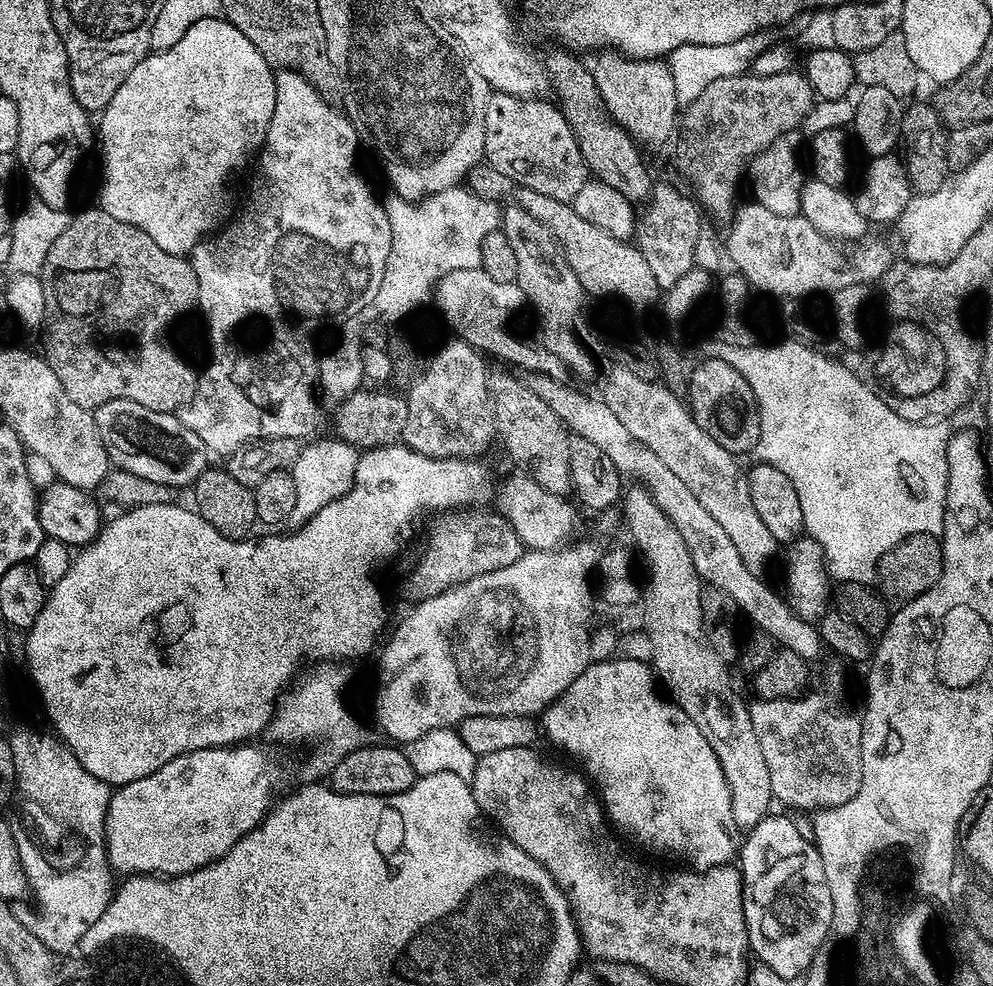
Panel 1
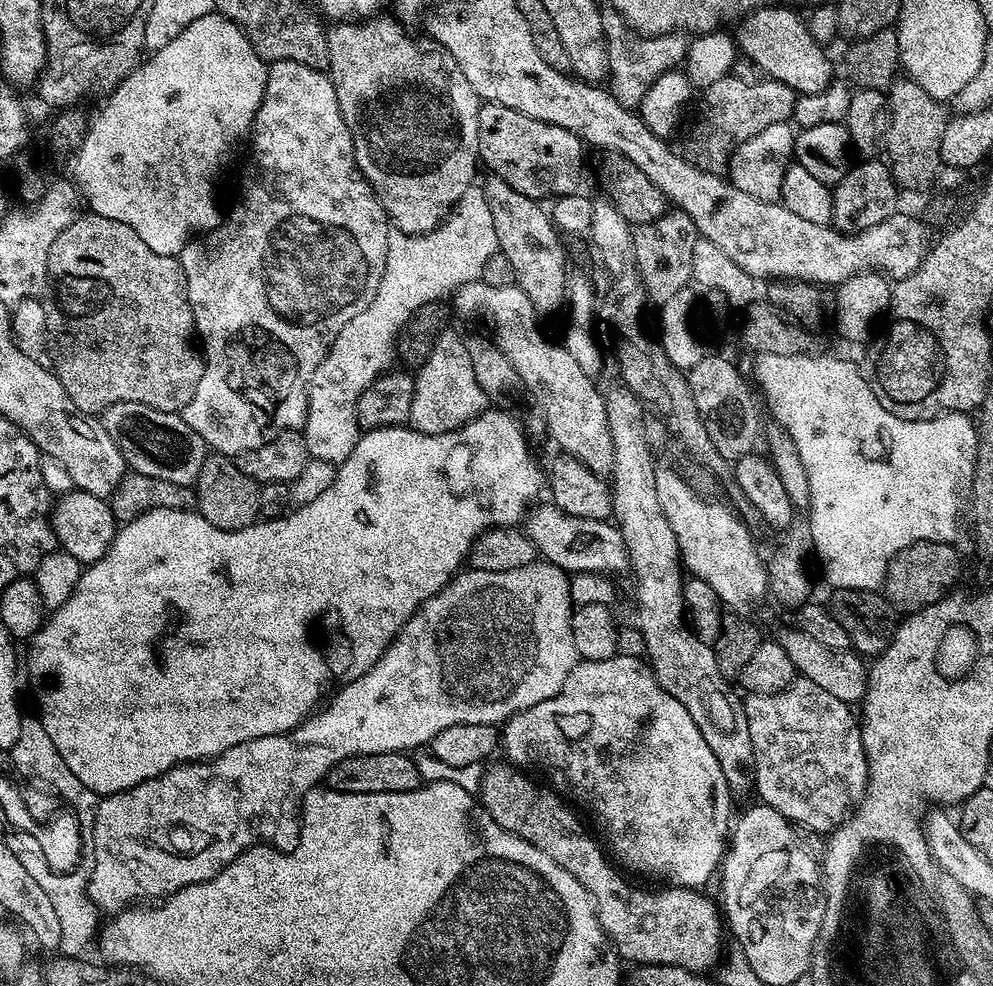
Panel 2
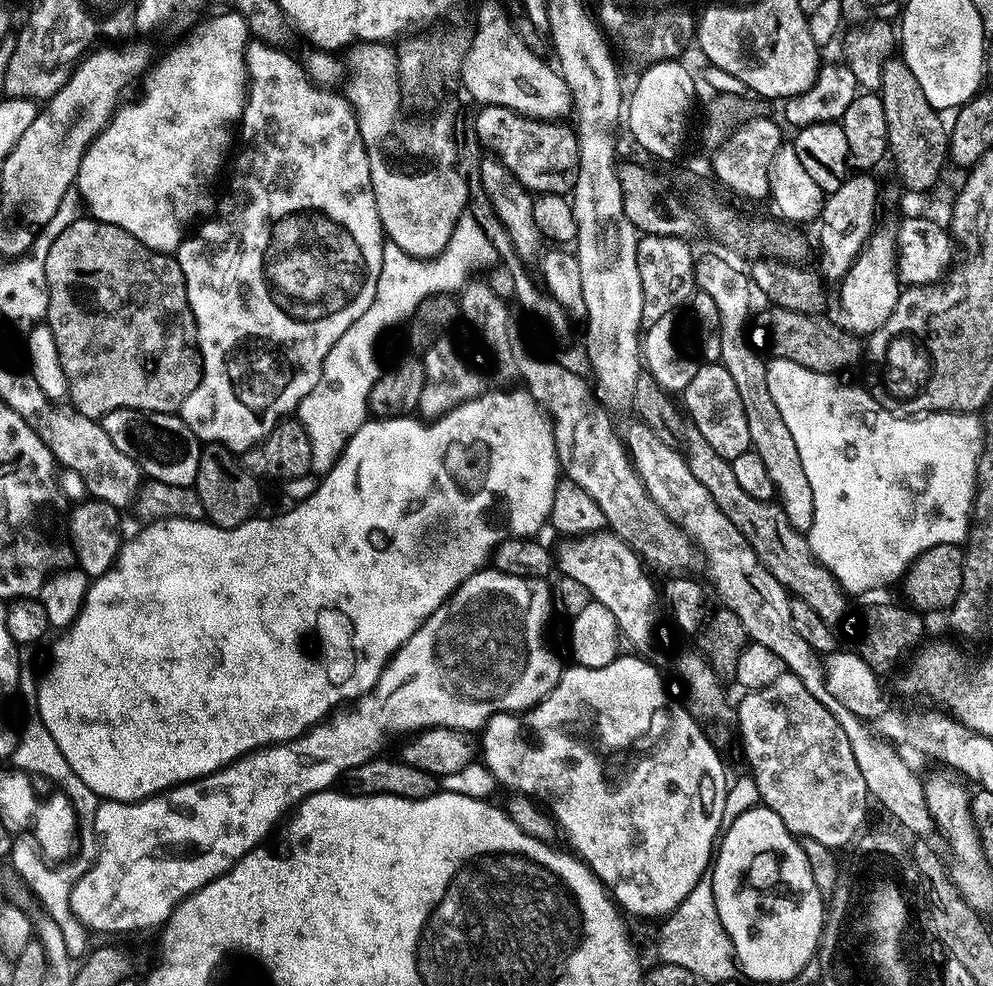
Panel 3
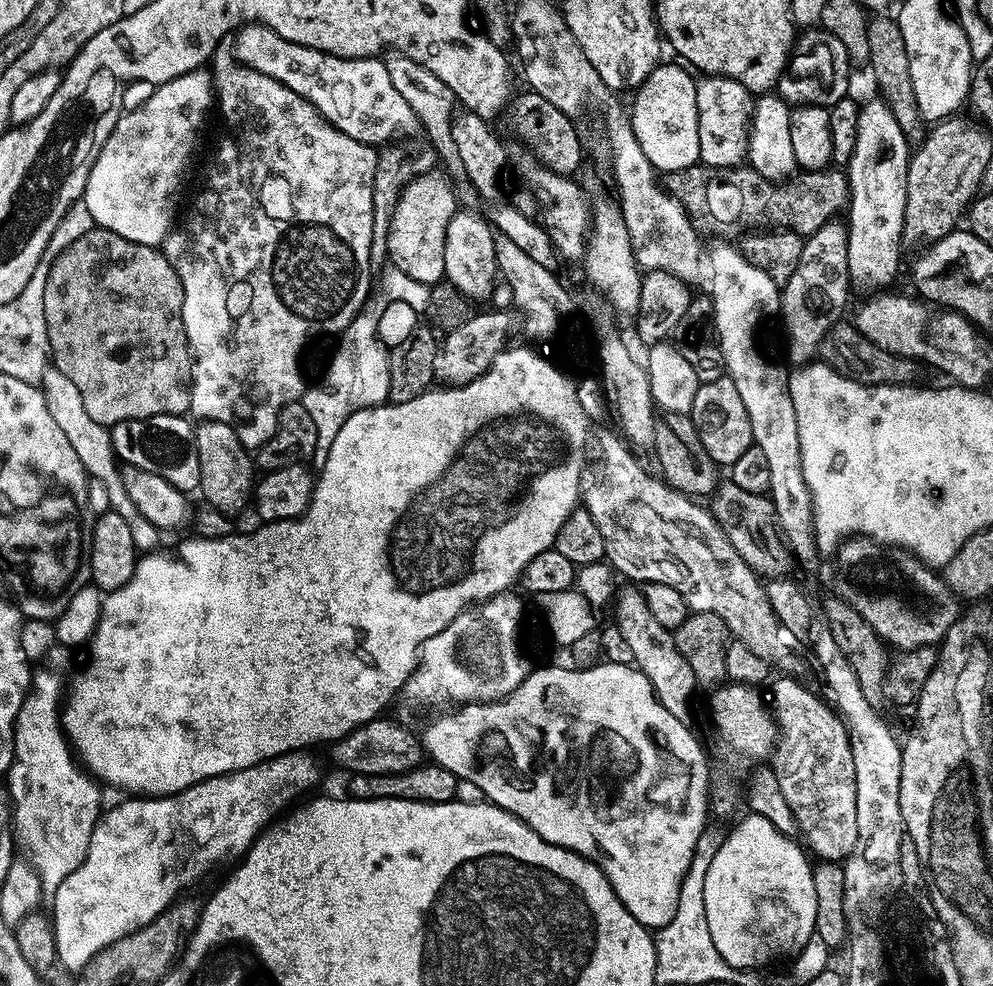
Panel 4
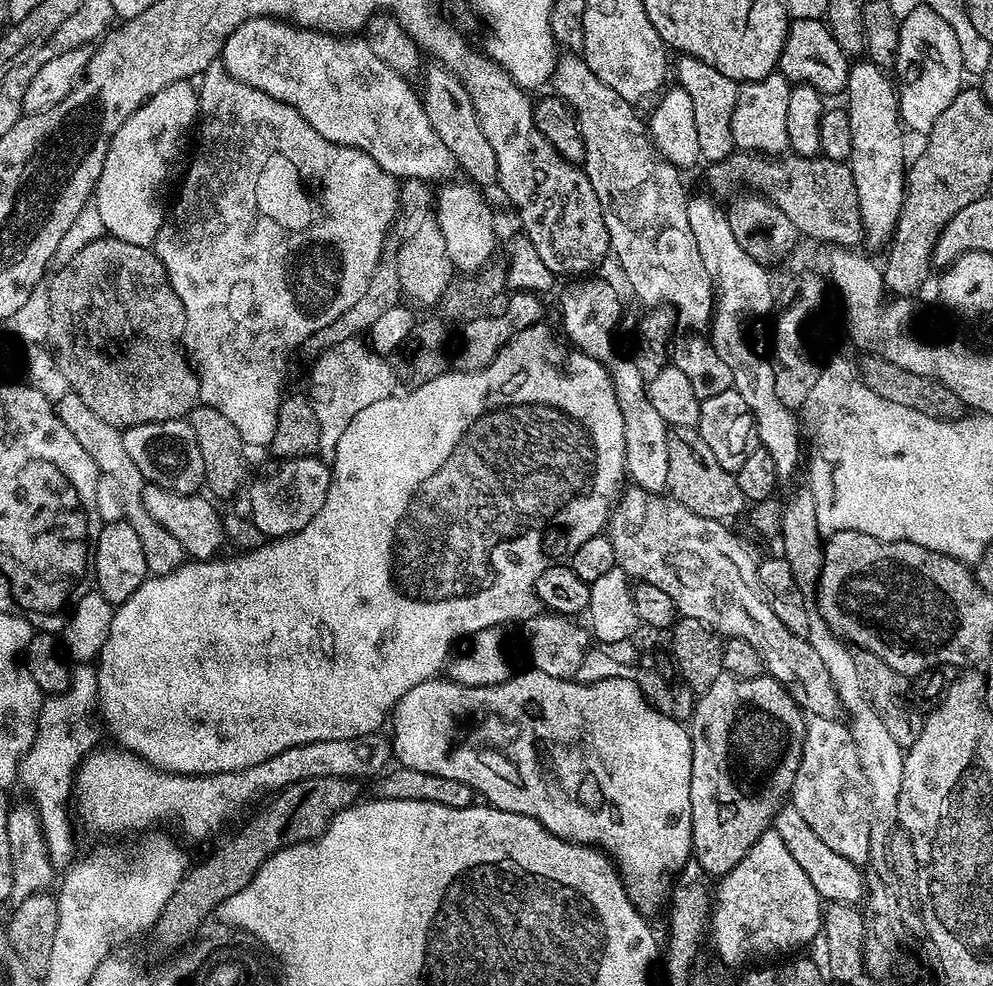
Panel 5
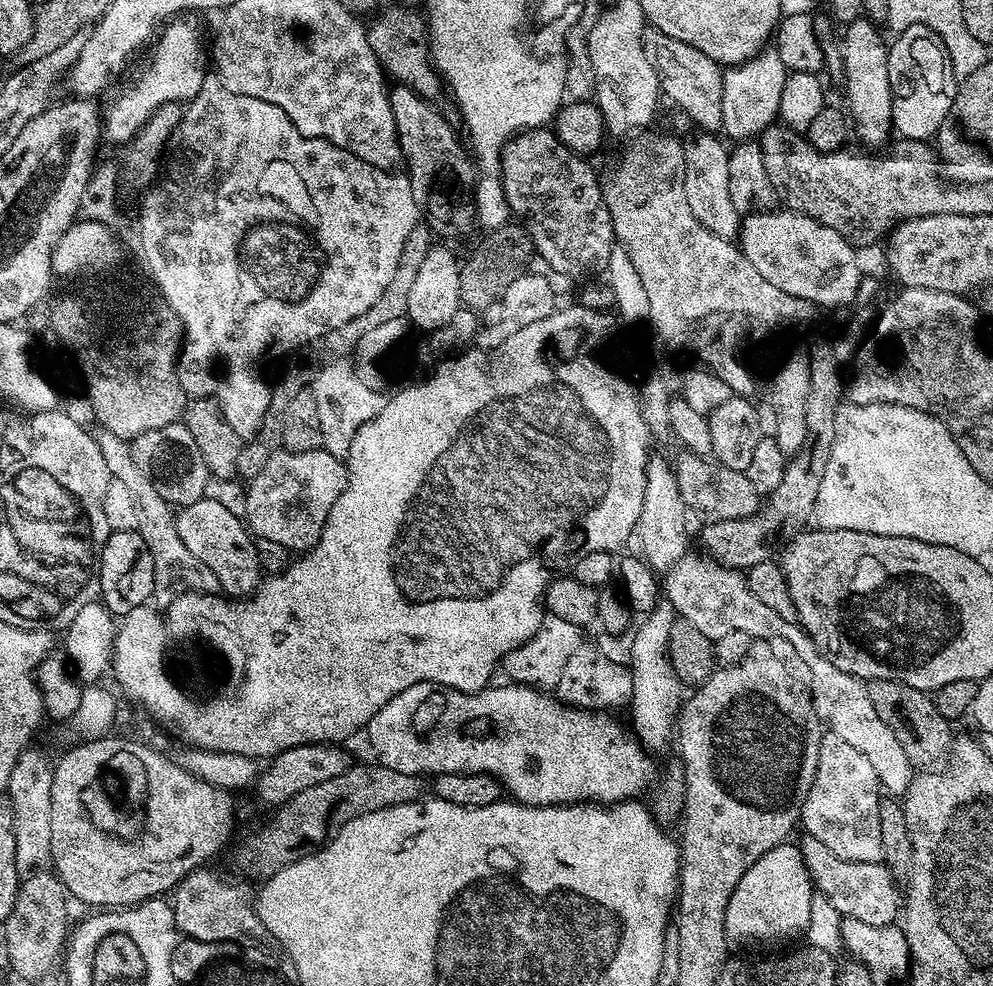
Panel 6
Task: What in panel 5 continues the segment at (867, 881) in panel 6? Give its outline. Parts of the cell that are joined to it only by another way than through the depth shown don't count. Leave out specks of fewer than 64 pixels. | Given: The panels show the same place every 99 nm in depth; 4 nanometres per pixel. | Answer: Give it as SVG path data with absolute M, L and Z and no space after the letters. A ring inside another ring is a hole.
M781 807L774 821L774 831L778 838L782 838L782 842L786 842L786 850L790 850L794 862L802 866L802 871L806 873L806 878L810 878L814 890L818 890L821 901L856 906L865 899L866 887L864 888L864 876L860 873L861 865L842 858L842 854L834 854L834 850L830 850L830 846L826 846L826 842L822 842L822 838L818 838L818 834L814 834L810 826L806 826L802 814L798 814L796 808Z

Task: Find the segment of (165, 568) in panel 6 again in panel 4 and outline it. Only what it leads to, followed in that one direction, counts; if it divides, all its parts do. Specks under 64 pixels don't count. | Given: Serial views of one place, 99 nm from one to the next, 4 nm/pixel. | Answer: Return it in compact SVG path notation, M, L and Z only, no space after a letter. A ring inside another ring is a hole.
M55 366L46 368L42 391L46 400L46 410L50 410L54 423L66 433L70 446L74 446L74 454L78 454L78 462L82 462L84 471L91 479L102 482L102 486L106 486L109 509L122 514L126 526L130 526L130 534L134 537L137 553L147 554L153 551L159 545L156 543L162 536L161 529L155 528L149 520L142 518L142 514L138 514L138 506L134 506L134 502L130 502L130 496L124 489L124 479L118 465L118 457L112 450L111 431L105 425L94 422L94 418L90 418L90 414L86 414L86 405L82 403L82 398L78 395L74 382L70 382L70 378L66 378L66 374L59 372Z

